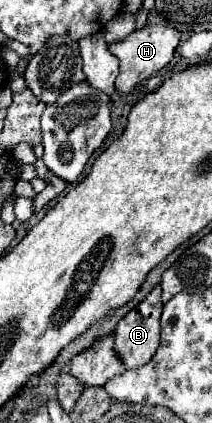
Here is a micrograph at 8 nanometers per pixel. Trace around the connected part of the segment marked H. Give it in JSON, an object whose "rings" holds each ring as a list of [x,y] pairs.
{"rings":[[[145,25],[143,29],[129,35],[125,41],[109,45],[113,55],[121,63],[121,71],[119,71],[119,77],[115,81],[117,89],[127,95],[135,85],[139,85],[141,81],[145,81],[147,77],[151,77],[159,69],[163,69],[173,59],[173,51],[177,49],[179,39],[181,39],[181,33],[171,25]]]}

